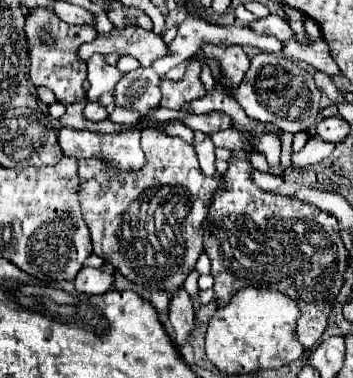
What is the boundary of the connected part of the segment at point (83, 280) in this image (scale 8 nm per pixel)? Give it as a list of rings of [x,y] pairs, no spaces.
[[[83,268],[73,280],[75,288],[83,294],[105,294],[113,288],[113,270],[111,268]]]

